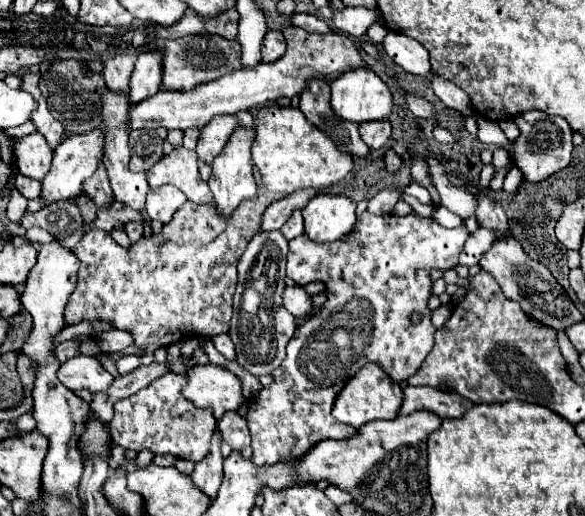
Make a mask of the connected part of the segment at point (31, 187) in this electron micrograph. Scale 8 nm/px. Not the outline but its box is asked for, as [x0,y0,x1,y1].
[16,175,40,199]

